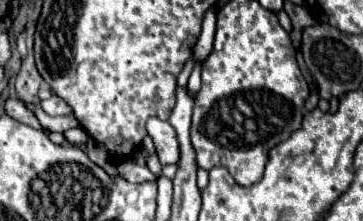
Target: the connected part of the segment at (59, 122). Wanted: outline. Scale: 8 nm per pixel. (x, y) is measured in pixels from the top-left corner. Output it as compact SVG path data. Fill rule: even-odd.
M26 104L26 108L36 114L38 122L40 122L42 126L46 126L46 128L50 128L50 130L54 130L54 132L62 132L62 130L66 130L66 128L70 128L70 126L78 126L78 120L76 120L74 116L56 116L56 118L52 118L52 116L48 116L48 114L46 114L40 106L36 106L36 104Z

